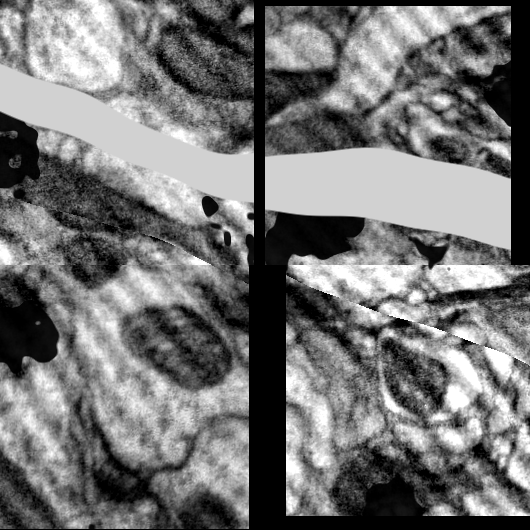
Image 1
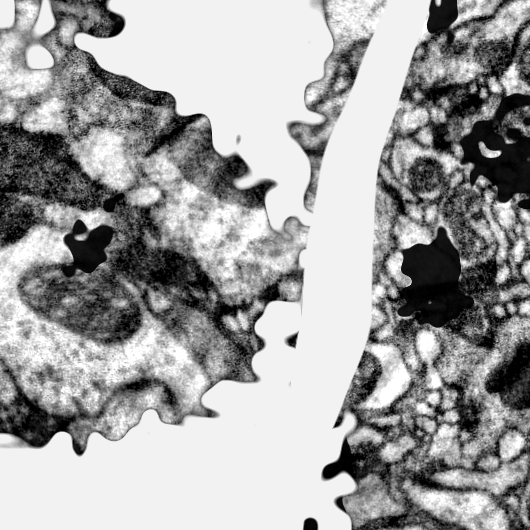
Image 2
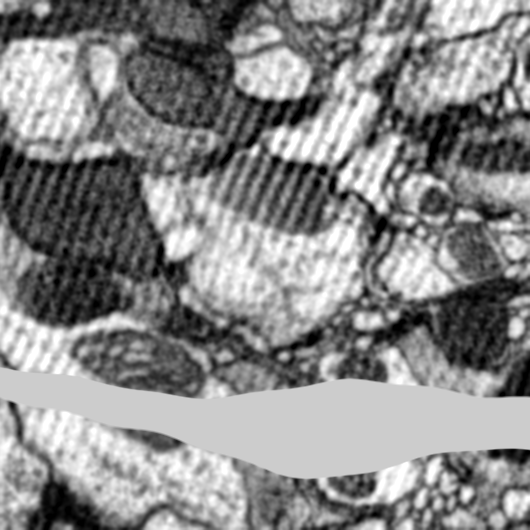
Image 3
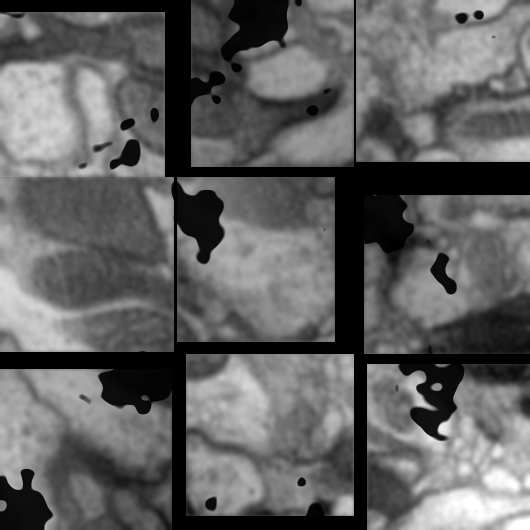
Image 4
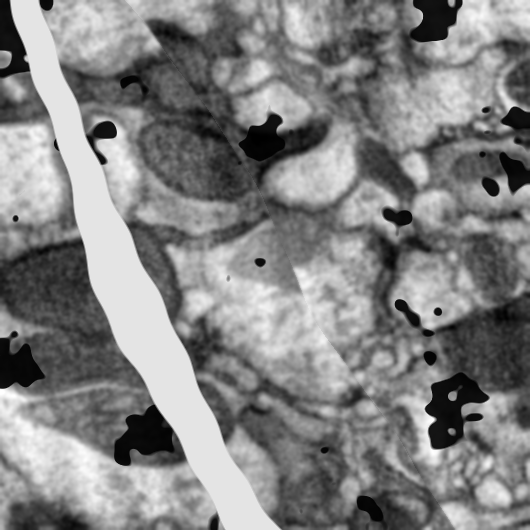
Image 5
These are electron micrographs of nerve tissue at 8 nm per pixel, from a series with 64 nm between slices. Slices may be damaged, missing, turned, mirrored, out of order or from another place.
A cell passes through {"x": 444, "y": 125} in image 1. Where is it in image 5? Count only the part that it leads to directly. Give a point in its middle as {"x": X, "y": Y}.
{"x": 437, "y": 208}

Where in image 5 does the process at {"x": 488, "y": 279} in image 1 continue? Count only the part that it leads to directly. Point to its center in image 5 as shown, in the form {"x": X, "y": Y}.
{"x": 421, "y": 297}

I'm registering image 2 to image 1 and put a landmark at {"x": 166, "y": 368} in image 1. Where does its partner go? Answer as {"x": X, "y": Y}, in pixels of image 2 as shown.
{"x": 70, "y": 321}

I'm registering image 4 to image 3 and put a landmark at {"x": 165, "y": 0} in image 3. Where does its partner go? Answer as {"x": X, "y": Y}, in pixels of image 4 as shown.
{"x": 155, "y": 31}

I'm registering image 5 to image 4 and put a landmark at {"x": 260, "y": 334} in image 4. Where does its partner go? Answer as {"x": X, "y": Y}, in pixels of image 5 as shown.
{"x": 296, "y": 400}

